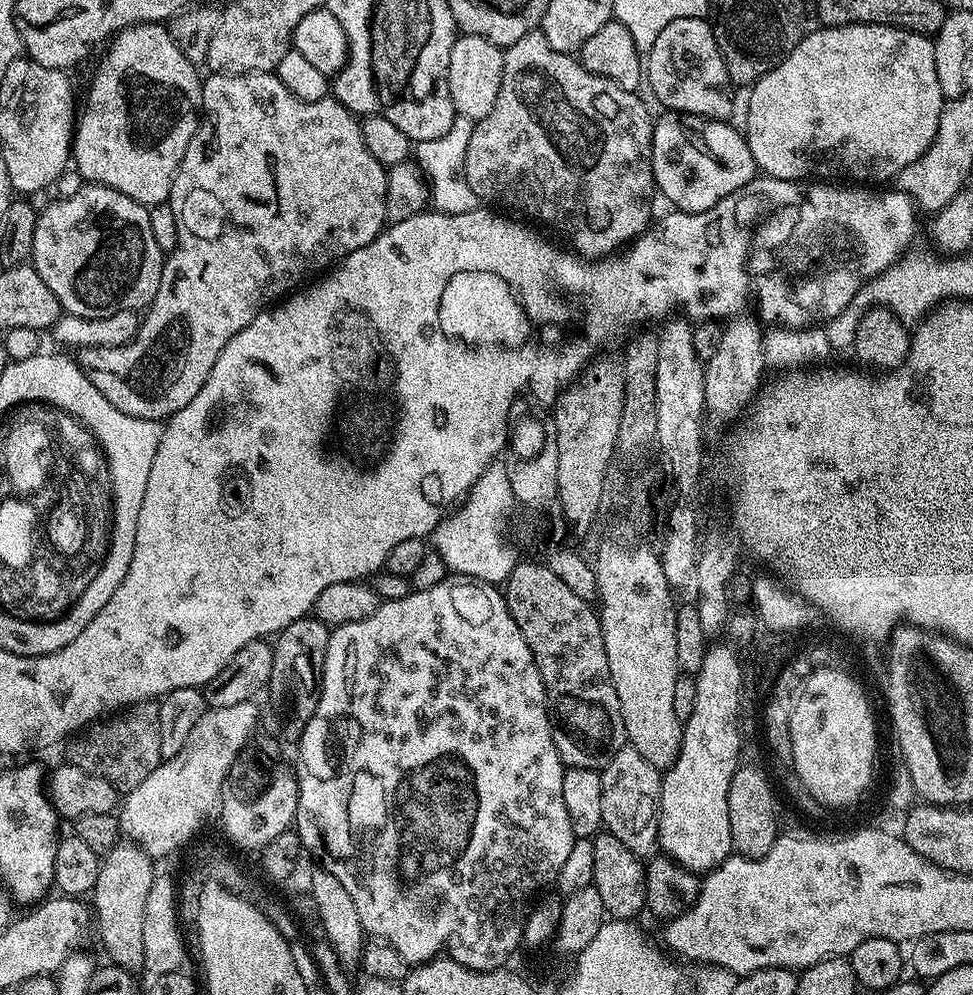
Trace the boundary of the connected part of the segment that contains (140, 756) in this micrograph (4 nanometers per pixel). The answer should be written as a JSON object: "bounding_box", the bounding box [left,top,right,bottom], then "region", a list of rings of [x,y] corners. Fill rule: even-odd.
{"bounding_box":[67,700,162,793],"region":[[[144,700],[130,708],[109,714],[76,733],[67,741],[67,763],[82,766],[86,774],[98,774],[106,778],[121,793],[128,793],[138,786],[160,765],[162,734],[158,730],[159,703],[156,700]]]}

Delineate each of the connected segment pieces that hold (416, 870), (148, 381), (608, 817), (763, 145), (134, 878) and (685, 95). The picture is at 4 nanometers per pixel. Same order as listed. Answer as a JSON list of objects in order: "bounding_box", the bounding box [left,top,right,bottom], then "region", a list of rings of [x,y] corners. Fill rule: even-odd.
[{"bounding_box":[294,578,574,972],"region":[[[449,578],[438,582],[438,586],[430,586],[430,590],[421,592],[412,590],[409,591],[406,598],[383,601],[380,608],[374,610],[374,614],[370,614],[370,618],[362,618],[362,622],[346,622],[335,625],[328,634],[326,666],[322,674],[322,690],[318,698],[318,706],[314,710],[310,722],[306,722],[306,726],[300,733],[298,747],[300,747],[300,761],[294,764],[294,771],[300,797],[296,807],[294,831],[299,834],[300,843],[304,845],[305,849],[313,857],[316,855],[320,859],[319,867],[323,871],[334,874],[334,878],[338,878],[338,882],[342,882],[342,886],[346,886],[350,898],[354,898],[354,906],[358,910],[358,918],[362,918],[365,933],[369,937],[383,940],[385,944],[394,946],[394,950],[398,950],[398,954],[402,954],[402,958],[406,958],[409,966],[424,964],[427,960],[435,960],[443,954],[447,959],[458,962],[474,972],[489,972],[495,968],[505,967],[509,963],[508,959],[515,954],[516,947],[521,947],[524,939],[526,913],[533,903],[532,895],[539,888],[544,888],[547,884],[551,885],[555,881],[567,856],[570,855],[570,846],[574,837],[570,830],[570,814],[566,814],[566,806],[562,802],[562,778],[566,765],[560,759],[552,737],[552,721],[548,711],[548,701],[544,694],[544,683],[538,674],[538,666],[530,654],[530,646],[526,646],[526,638],[522,638],[522,634],[518,630],[518,622],[514,622],[508,604],[504,601],[503,591],[495,584],[481,583],[477,579]]]},{"bounding_box":[78,71,388,422],"region":[[[275,71],[243,72],[237,76],[212,74],[209,77],[209,80],[207,77],[202,84],[203,116],[200,127],[197,128],[174,177],[170,203],[174,210],[174,218],[178,218],[178,242],[174,250],[167,253],[156,297],[143,313],[140,329],[129,344],[113,348],[81,348],[78,352],[78,363],[86,378],[90,378],[90,382],[94,382],[94,386],[98,386],[98,390],[102,390],[102,395],[112,405],[118,406],[122,414],[130,414],[134,418],[164,422],[168,417],[178,414],[182,406],[194,402],[194,394],[198,394],[206,378],[210,378],[210,370],[214,370],[218,354],[222,354],[226,342],[230,342],[230,338],[234,338],[238,330],[250,326],[256,315],[273,302],[279,301],[285,294],[291,293],[301,283],[299,280],[303,278],[304,271],[316,272],[324,267],[327,269],[336,255],[340,258],[349,256],[354,250],[374,242],[376,235],[384,231],[388,220],[388,168],[380,164],[378,158],[374,158],[374,154],[370,154],[366,142],[362,142],[360,120],[347,108],[343,108],[334,98],[325,98],[313,104],[302,102],[302,98],[290,94],[290,90],[282,86]]]},{"bounding_box":[600,746,661,858],"region":[[[631,746],[618,750],[600,772],[604,828],[639,858],[651,857],[658,848],[656,831],[660,821],[661,779],[661,769],[650,766],[650,762]]]},{"bounding_box":[746,25,946,186],"region":[[[842,25],[834,27],[816,26],[816,29],[805,31],[804,36],[756,84],[751,85],[748,96],[748,128],[746,127],[746,139],[750,146],[750,154],[754,154],[754,162],[757,169],[765,176],[772,176],[776,180],[794,180],[808,182],[815,178],[820,182],[863,182],[868,186],[880,186],[883,180],[895,181],[900,171],[910,162],[922,158],[924,151],[934,142],[940,111],[945,106],[946,99],[939,86],[938,72],[935,70],[935,46],[929,37],[911,32],[905,28],[895,28],[890,25]]]},{"bounding_box":[90,842,158,974],"region":[[[121,842],[103,853],[98,882],[90,893],[94,924],[100,927],[100,940],[104,943],[107,959],[130,974],[139,973],[144,966],[142,921],[146,919],[146,898],[150,895],[150,886],[158,875],[157,869],[152,869],[152,864],[153,857],[147,856],[138,845]]]},{"bounding_box":[646,16,734,122],"region":[[[698,16],[678,18],[654,38],[654,46],[650,46],[646,54],[646,84],[652,87],[661,109],[694,114],[707,120],[728,122],[733,119],[734,85],[707,19]]]}]

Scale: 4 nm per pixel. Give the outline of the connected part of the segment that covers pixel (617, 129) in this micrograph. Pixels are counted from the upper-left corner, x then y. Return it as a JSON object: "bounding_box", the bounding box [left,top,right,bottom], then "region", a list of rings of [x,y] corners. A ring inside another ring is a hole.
{"bounding_box":[464,31,654,258],"region":[[[543,31],[518,38],[518,42],[504,48],[502,86],[494,110],[472,126],[464,167],[470,190],[474,190],[477,201],[485,205],[499,206],[521,217],[529,216],[524,218],[561,232],[573,244],[569,245],[585,258],[610,256],[623,249],[641,236],[654,220],[654,116],[638,97],[636,92],[627,92],[610,82],[610,78],[586,70],[575,55],[554,50],[554,46],[546,42]]]}

